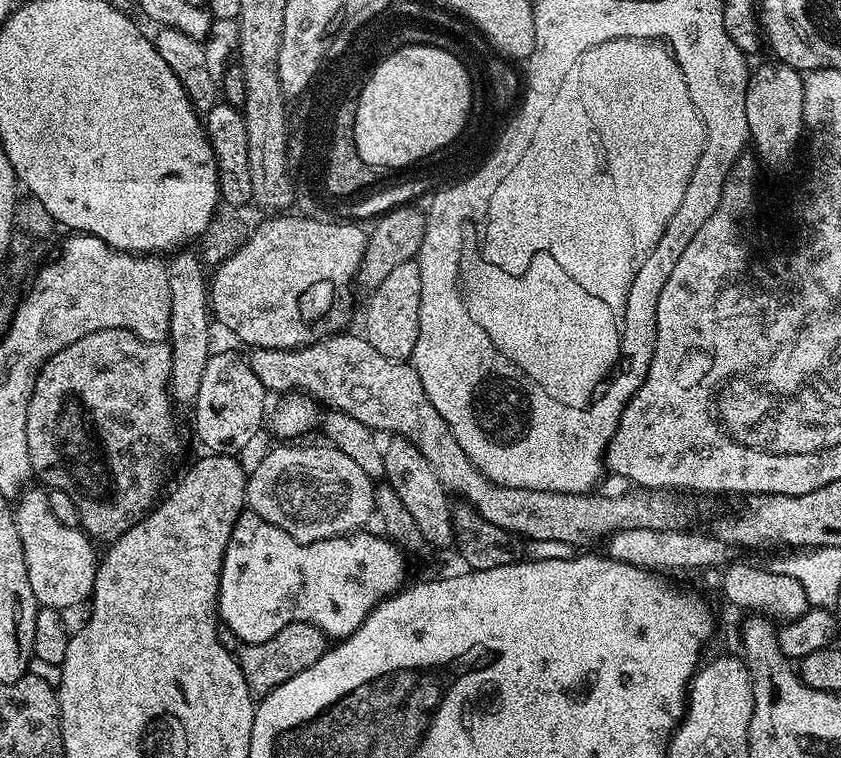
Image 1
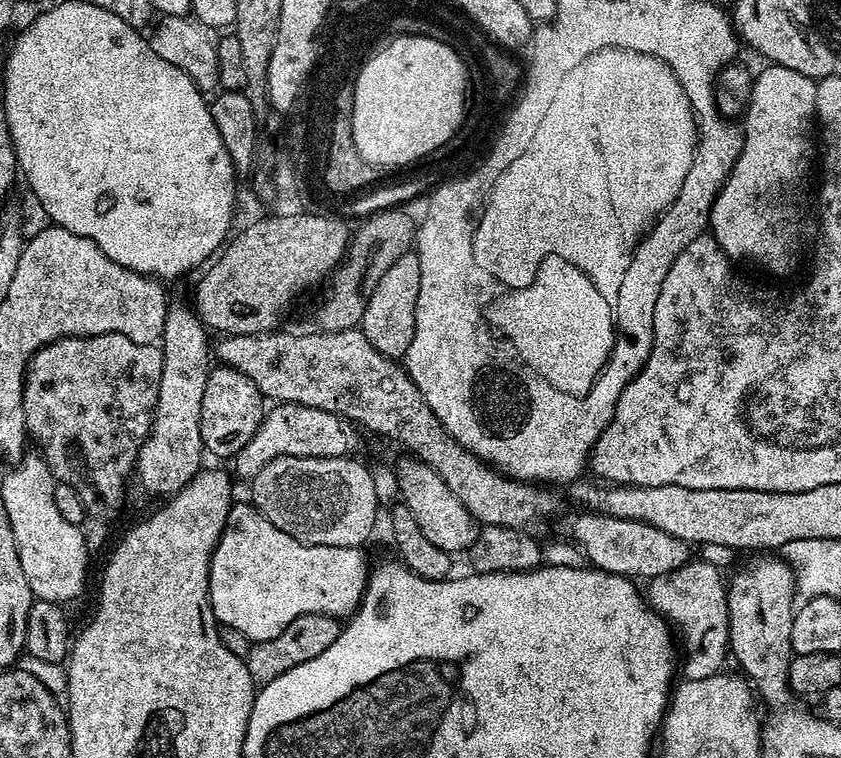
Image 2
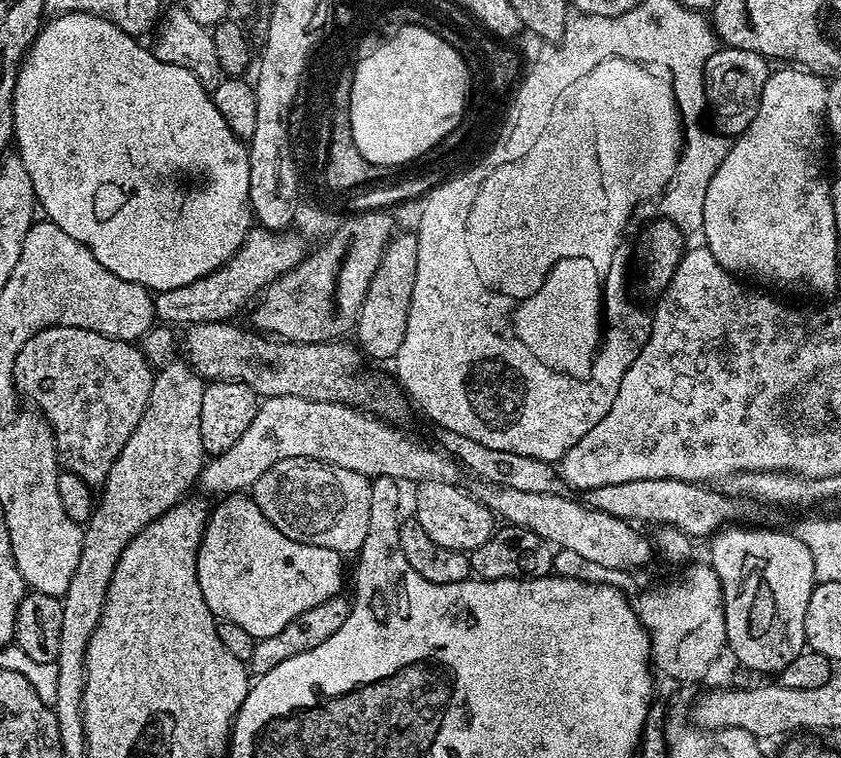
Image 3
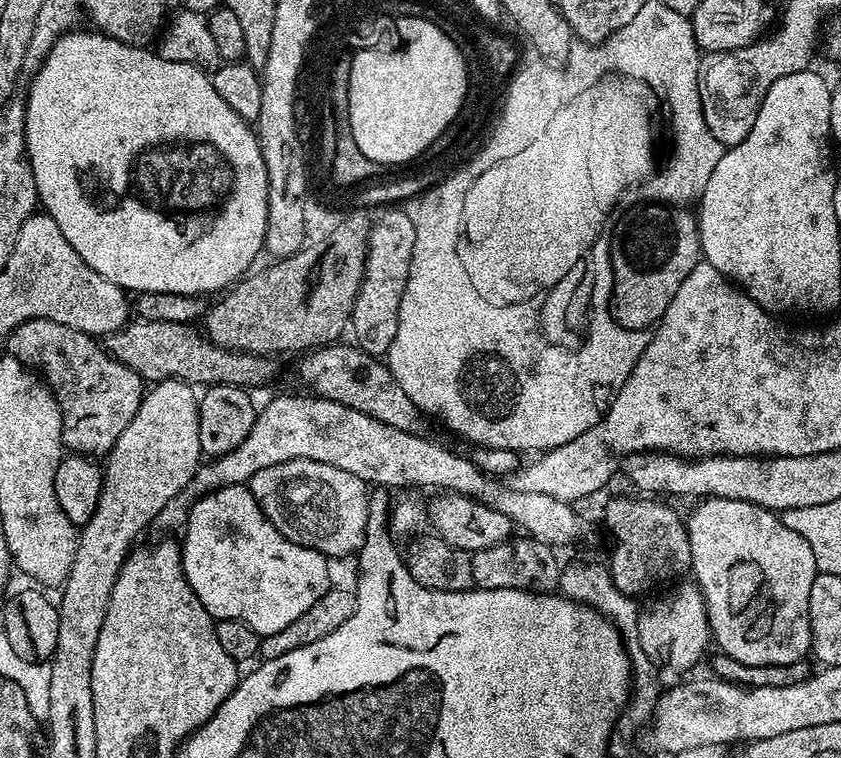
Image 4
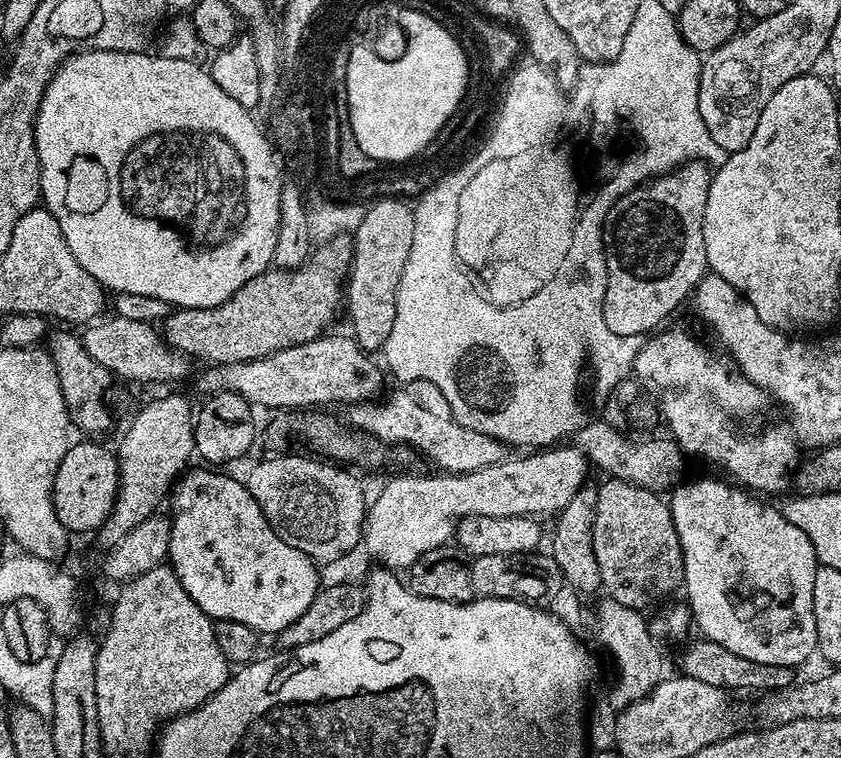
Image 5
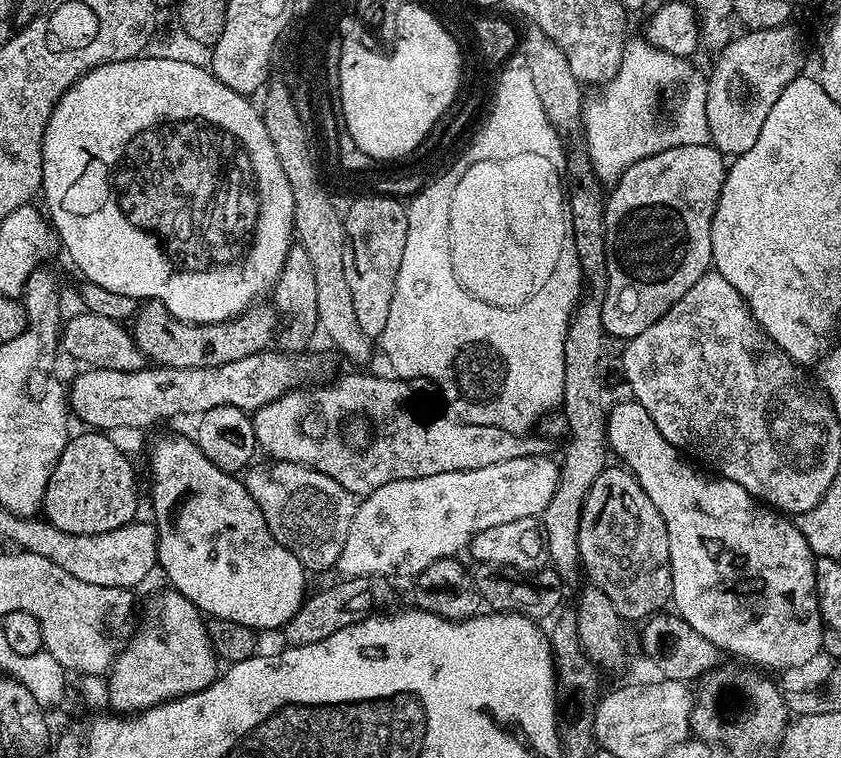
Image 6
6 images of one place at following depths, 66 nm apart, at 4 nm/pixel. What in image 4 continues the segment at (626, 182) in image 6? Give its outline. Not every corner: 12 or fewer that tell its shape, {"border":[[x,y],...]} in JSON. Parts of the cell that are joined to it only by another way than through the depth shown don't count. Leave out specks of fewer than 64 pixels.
{"border":[[648,202],[612,244],[612,316],[648,330],[701,263],[684,206]]}

